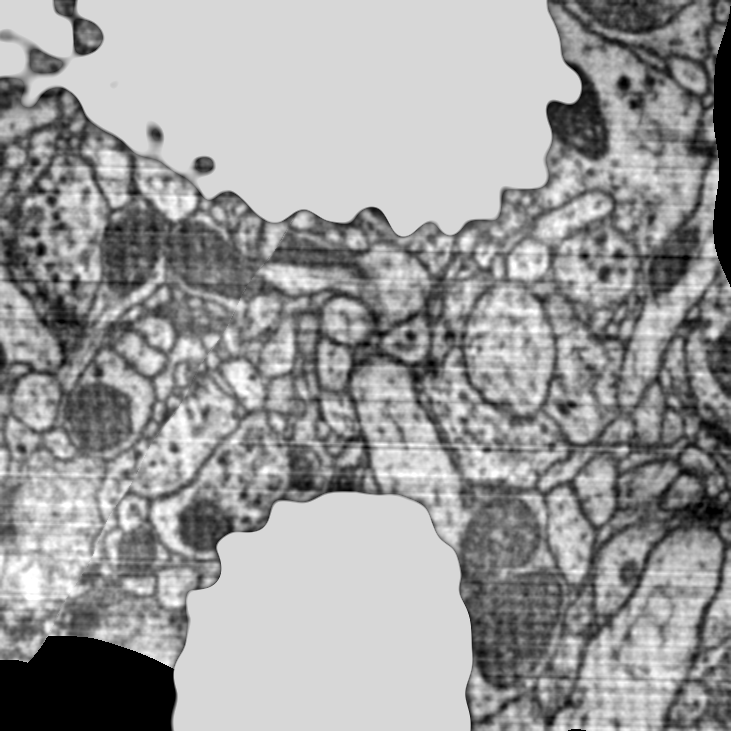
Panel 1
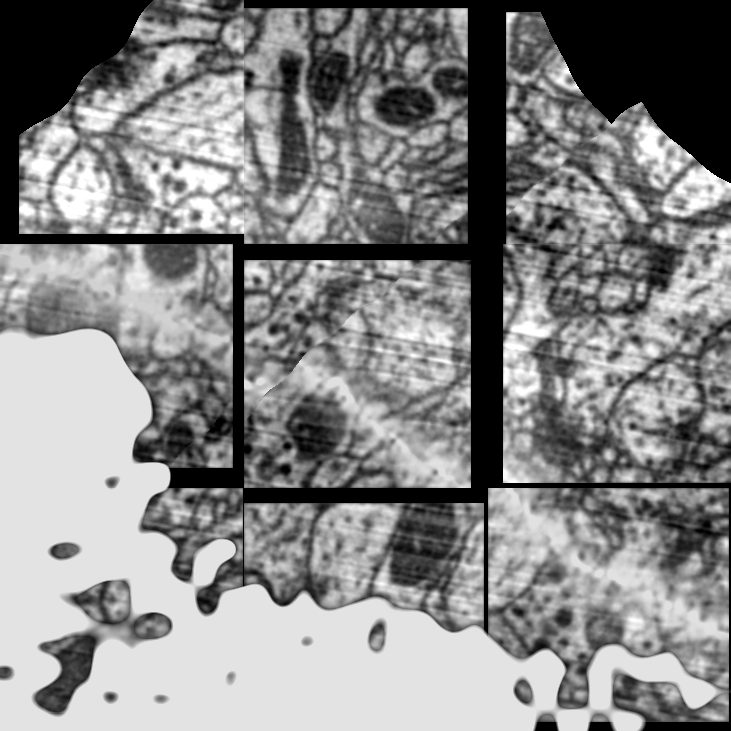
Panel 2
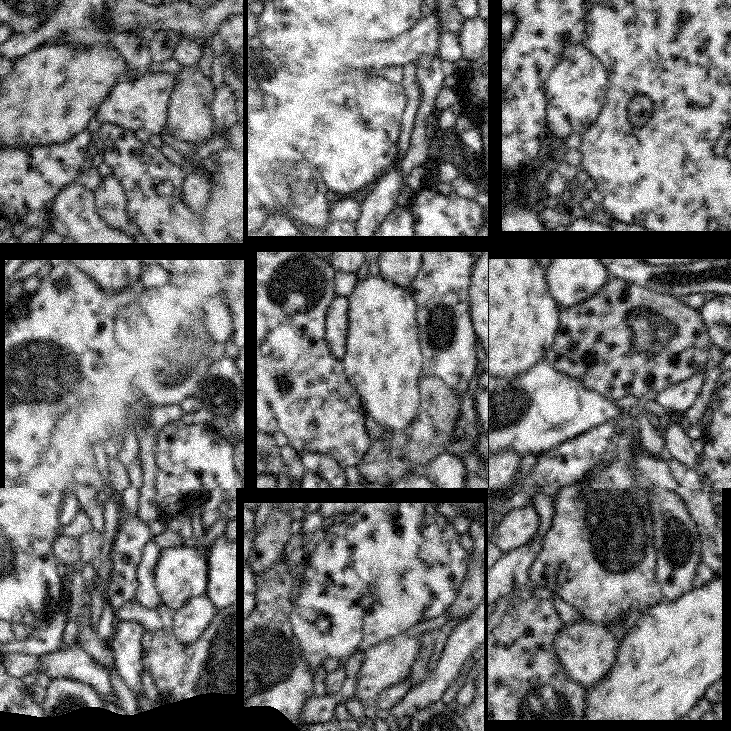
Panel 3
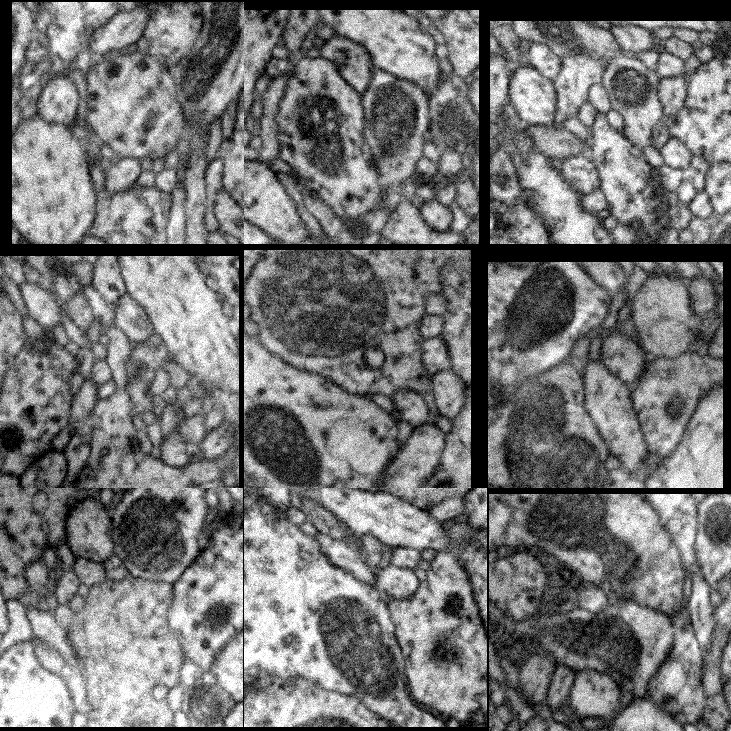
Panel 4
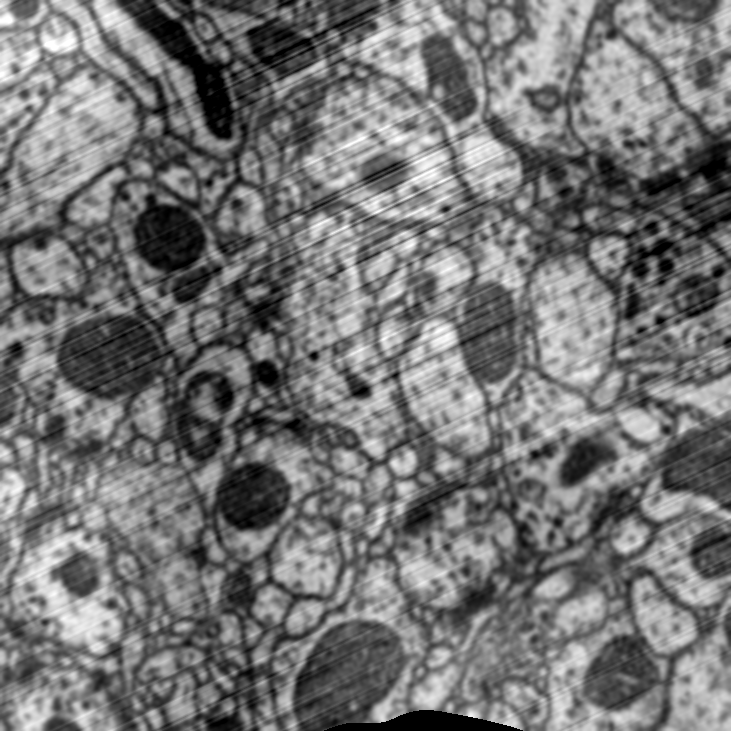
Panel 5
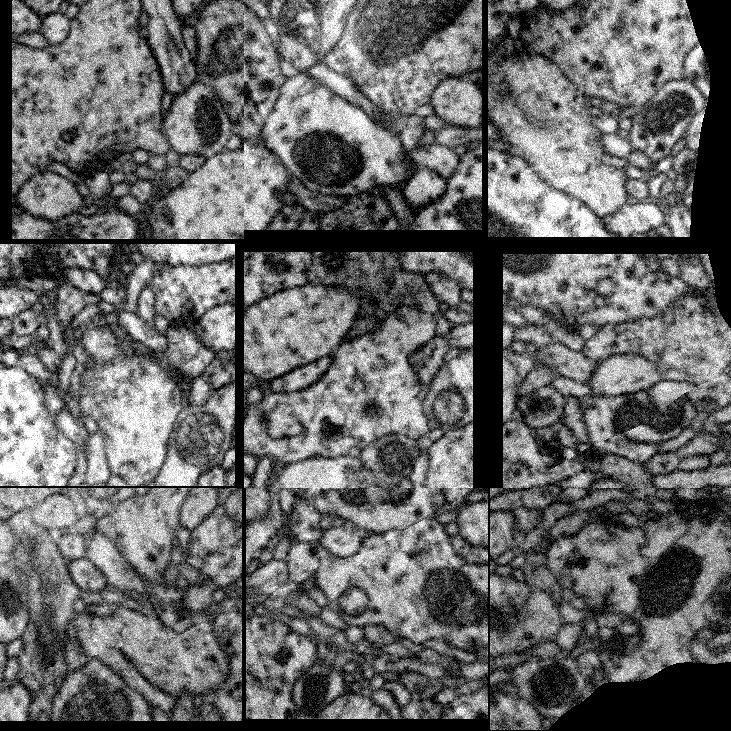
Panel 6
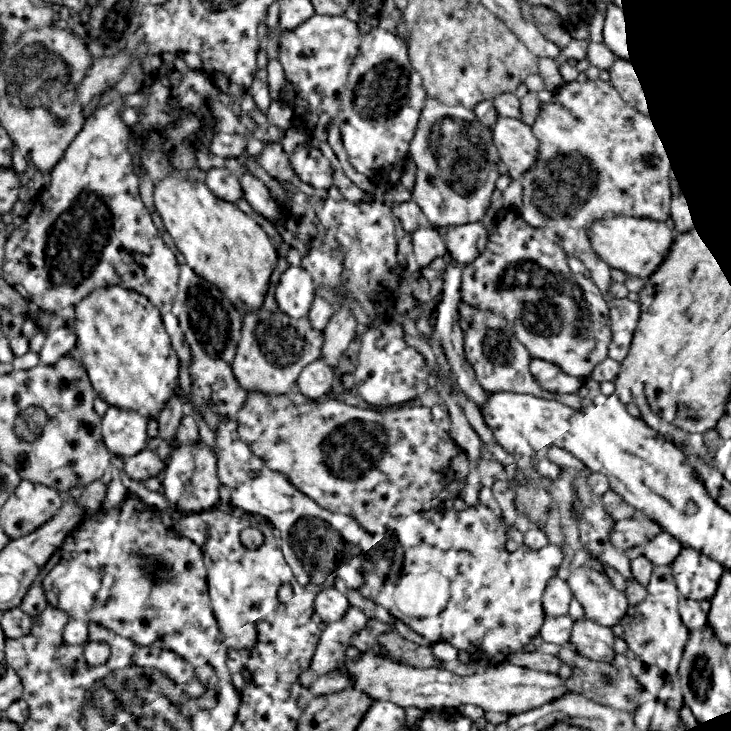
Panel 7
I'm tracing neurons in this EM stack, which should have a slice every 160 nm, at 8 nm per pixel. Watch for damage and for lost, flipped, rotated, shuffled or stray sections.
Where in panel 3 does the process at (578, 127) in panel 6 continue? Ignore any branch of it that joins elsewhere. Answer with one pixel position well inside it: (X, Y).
(388, 663)

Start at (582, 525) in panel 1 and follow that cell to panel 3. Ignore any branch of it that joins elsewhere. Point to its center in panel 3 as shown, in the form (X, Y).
(587, 651)

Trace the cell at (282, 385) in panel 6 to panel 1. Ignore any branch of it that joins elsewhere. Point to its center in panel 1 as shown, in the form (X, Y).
(345, 321)

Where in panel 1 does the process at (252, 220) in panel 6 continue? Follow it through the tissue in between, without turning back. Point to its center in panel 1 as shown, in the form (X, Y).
(507, 348)

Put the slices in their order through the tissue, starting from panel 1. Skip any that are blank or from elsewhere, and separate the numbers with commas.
1, 4, 7, 5, 2, 3, 6

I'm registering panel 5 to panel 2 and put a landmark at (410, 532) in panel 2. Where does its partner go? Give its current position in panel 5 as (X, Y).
(479, 326)

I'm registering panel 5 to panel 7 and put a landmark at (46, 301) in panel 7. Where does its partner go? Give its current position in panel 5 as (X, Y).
(632, 408)

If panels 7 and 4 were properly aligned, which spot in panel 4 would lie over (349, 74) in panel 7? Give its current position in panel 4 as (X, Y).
(5, 409)

